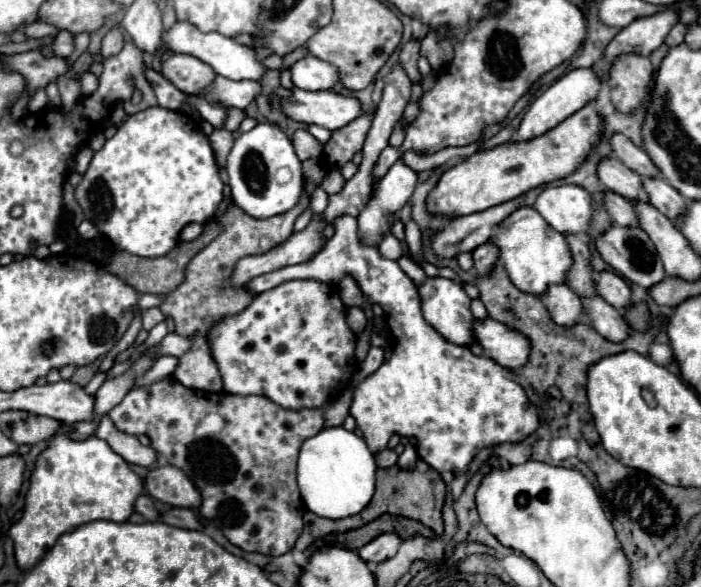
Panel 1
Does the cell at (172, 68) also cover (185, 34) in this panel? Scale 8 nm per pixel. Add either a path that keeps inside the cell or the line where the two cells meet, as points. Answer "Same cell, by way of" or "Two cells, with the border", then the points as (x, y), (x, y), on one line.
Two cells, with the border (169, 53), (193, 55), (193, 57), (197, 57), (203, 63), (213, 67), (213, 71), (217, 73), (217, 76)

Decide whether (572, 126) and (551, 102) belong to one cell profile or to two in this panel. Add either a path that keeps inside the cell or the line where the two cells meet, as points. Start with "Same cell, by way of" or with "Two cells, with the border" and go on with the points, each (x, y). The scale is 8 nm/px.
Two cells, with the border (513, 140), (525, 142), (536, 139), (557, 127), (561, 121), (573, 115), (575, 111), (579, 111), (589, 101), (595, 100)

